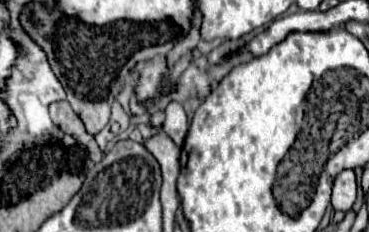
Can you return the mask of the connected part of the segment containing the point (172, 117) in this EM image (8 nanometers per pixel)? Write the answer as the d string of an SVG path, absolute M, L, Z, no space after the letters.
M170 102L166 106L166 120L162 124L162 130L178 144L182 146L186 134L188 134L188 118L186 118L186 112L182 108L182 104L178 102Z

